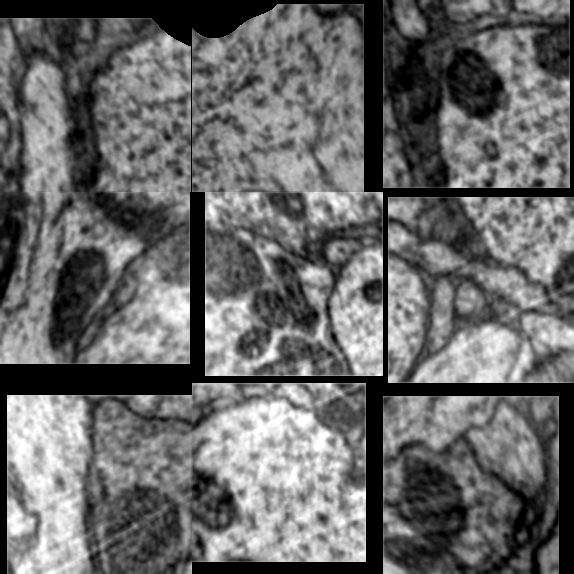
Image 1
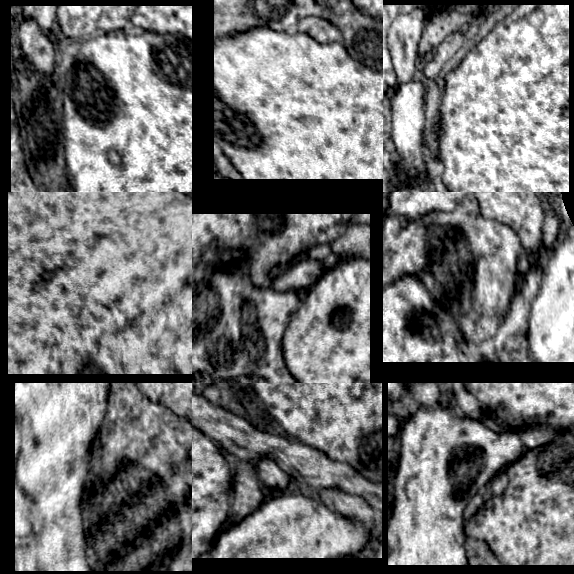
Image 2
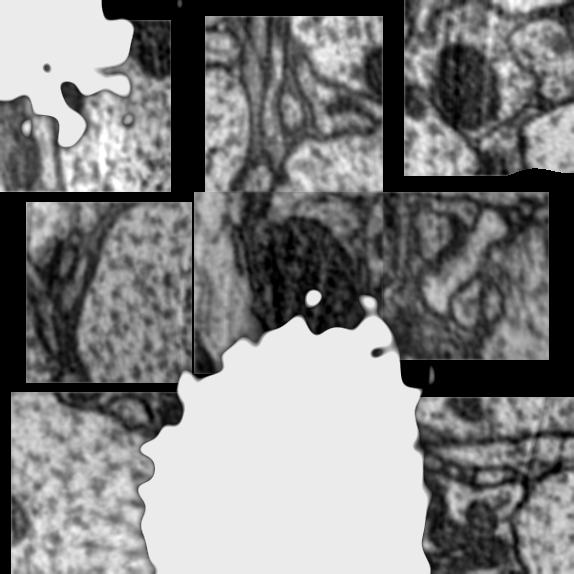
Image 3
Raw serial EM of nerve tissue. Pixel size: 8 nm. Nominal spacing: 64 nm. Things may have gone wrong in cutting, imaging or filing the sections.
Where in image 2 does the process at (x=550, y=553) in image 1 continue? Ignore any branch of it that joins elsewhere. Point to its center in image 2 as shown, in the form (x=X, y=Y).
(x=572, y=337)

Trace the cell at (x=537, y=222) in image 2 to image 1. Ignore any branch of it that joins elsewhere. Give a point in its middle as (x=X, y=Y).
(x=513, y=449)

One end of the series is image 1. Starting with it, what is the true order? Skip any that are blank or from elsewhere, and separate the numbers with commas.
1, 2, 3

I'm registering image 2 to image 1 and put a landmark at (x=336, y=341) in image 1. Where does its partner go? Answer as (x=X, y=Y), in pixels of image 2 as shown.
(x=288, y=373)

